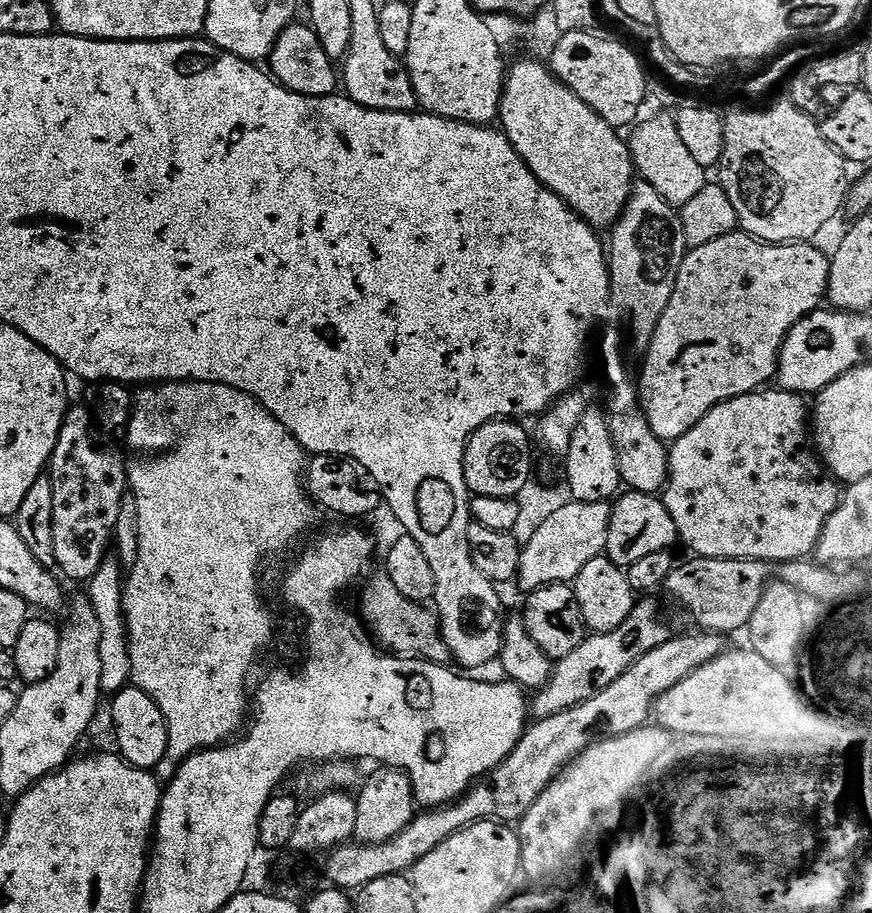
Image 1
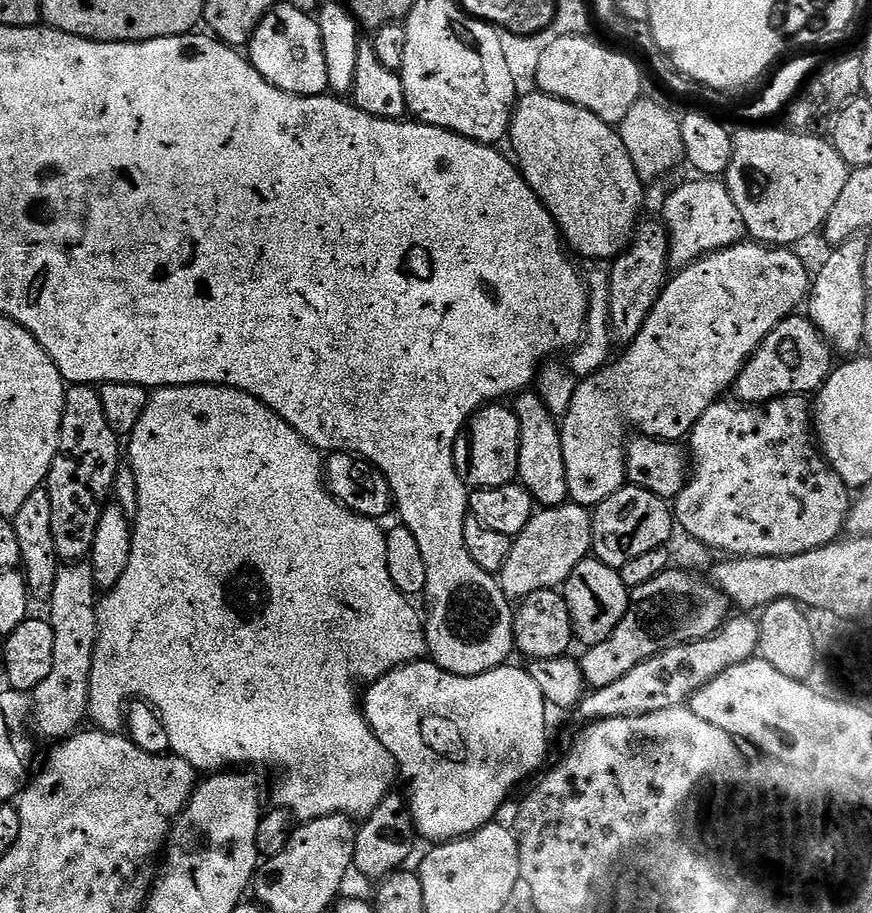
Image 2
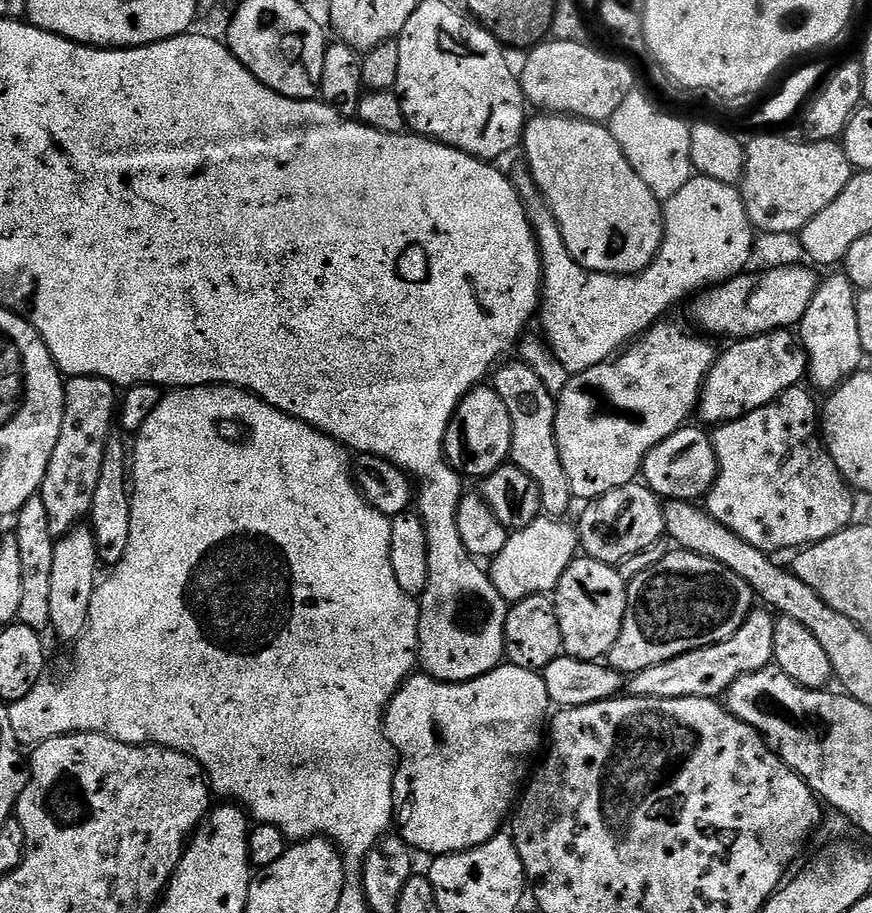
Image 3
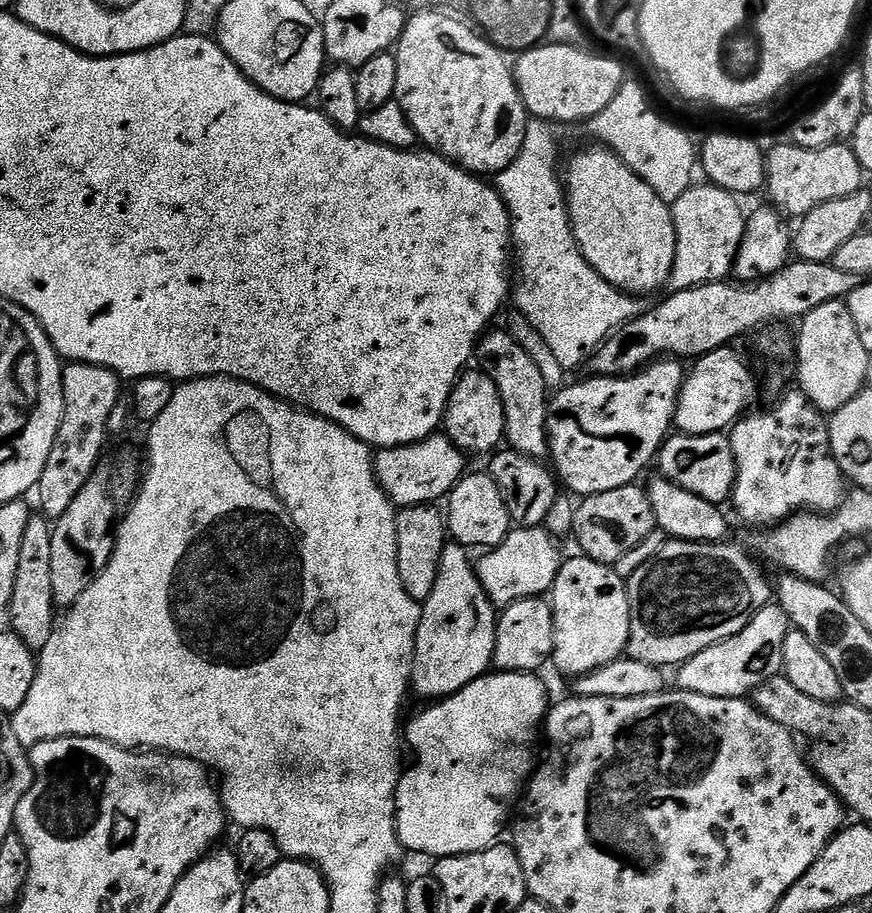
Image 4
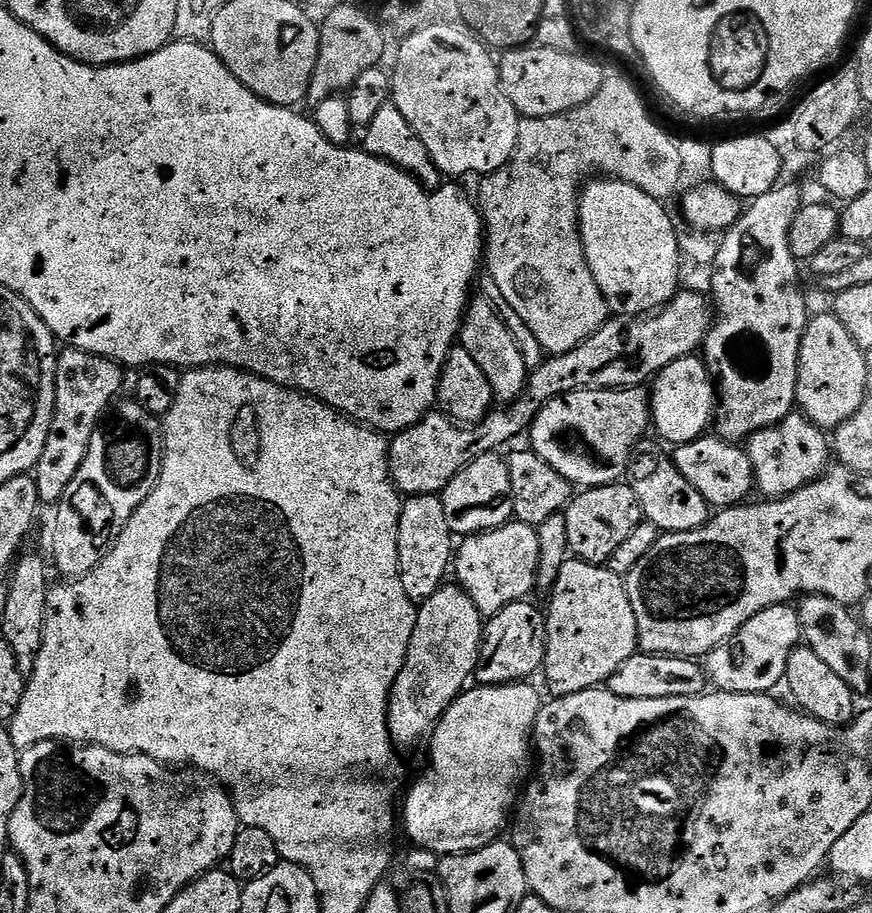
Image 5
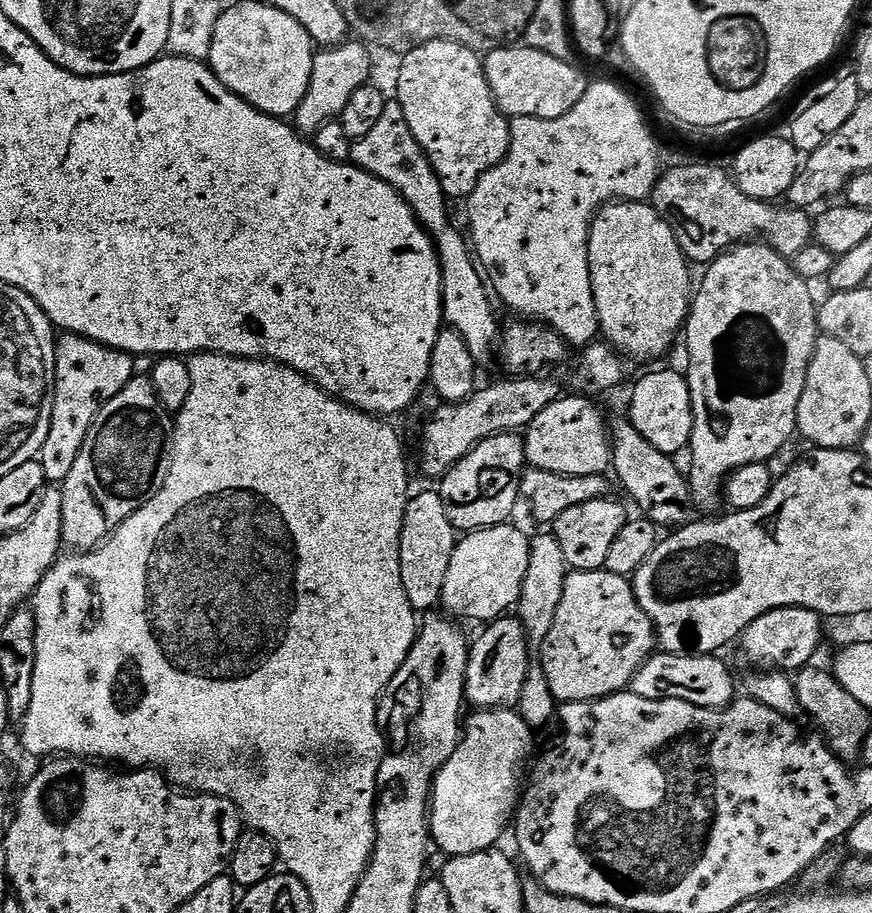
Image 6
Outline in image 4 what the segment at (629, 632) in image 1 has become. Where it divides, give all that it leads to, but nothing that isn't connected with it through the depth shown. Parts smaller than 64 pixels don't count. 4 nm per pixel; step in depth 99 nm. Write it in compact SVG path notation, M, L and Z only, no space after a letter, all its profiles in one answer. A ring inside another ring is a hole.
M668 538L665 539L662 550L658 550L658 554L653 560L646 562L642 566L638 566L638 570L634 570L634 574L626 581L628 597L630 598L630 638L628 639L626 652L631 659L638 662L646 662L653 666L665 666L664 664L672 664L671 666L682 665L690 658L694 658L694 654L702 654L702 650L706 650L710 646L714 646L718 642L722 642L726 638L730 638L734 634L741 632L750 622L752 615L770 603L774 596L773 585L772 588L768 585L768 580L764 577L763 570L752 561L751 554L742 545L732 543L695 544L689 540Z

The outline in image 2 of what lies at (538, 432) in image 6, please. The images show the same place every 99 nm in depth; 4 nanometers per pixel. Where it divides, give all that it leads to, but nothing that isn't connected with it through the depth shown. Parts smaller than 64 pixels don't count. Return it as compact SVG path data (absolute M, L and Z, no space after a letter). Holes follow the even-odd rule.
M741 242L730 245L729 248L718 249L679 269L665 283L664 288L660 292L660 297L654 302L652 313L648 315L642 330L638 334L638 338L634 338L634 342L621 351L624 353L621 354L620 360L613 359L611 363L601 368L600 371L595 372L593 376L583 377L577 383L574 390L574 402L570 402L570 410L562 417L562 427L560 429L562 458L566 462L566 486L568 487L569 501L574 504L581 504L583 508L592 510L595 509L597 504L601 504L606 498L610 498L610 494L614 494L620 488L625 487L628 471L626 470L624 453L626 451L626 441L630 436L628 428L637 428L635 430L637 433L651 436L658 440L669 442L683 441L683 436L685 439L691 433L692 427L698 422L698 418L702 418L702 414L706 414L706 410L710 405L717 403L723 397L720 395L727 388L729 391L735 385L737 378L740 377L742 370L746 366L746 362L760 349L765 338L779 326L781 320L793 315L799 309L796 308L799 304L801 307L807 301L812 282L813 277L808 272L806 264L798 258L798 254L793 252L791 247L765 246L759 242Z

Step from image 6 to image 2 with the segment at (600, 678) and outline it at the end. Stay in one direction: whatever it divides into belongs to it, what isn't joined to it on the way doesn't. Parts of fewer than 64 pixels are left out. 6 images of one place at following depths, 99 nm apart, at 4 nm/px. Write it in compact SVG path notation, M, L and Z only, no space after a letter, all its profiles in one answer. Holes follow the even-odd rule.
M589 558L574 566L574 570L564 581L562 591L572 619L572 630L577 641L584 646L601 644L614 634L622 622L630 603L630 590L622 582L617 569L606 566L601 560Z

